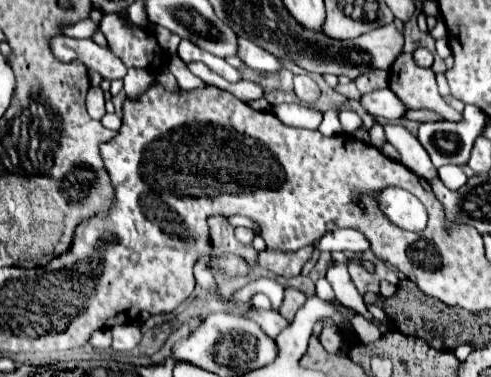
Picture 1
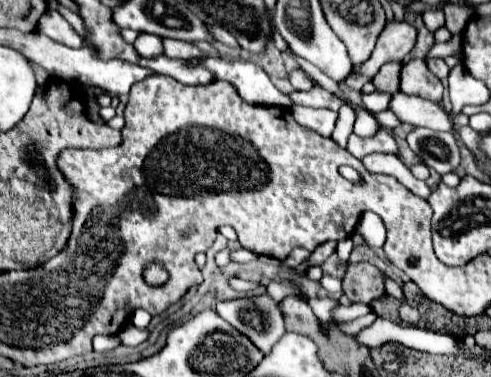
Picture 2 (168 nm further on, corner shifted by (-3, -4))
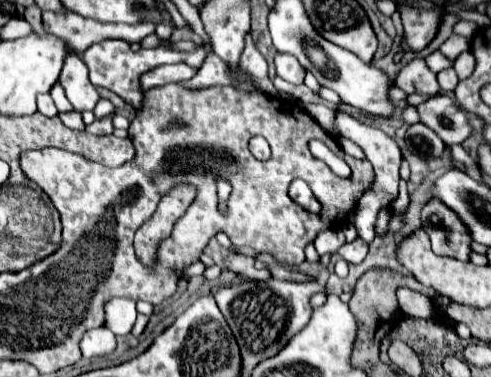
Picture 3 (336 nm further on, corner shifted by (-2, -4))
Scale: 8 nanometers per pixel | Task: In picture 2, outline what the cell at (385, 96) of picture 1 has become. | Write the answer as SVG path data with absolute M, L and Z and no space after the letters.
M402 92L392 94L390 110L398 116L400 122L412 126L426 126L432 130L452 130L452 120L438 104L422 100L418 96L406 96Z

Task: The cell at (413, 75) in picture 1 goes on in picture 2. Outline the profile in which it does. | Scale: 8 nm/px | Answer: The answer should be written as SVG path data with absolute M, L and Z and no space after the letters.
M410 60L402 66L400 90L408 96L420 96L424 100L436 102L442 106L442 82L426 68L424 60Z

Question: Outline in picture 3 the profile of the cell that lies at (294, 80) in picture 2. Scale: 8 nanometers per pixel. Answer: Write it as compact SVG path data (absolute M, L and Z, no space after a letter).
M277 52L277 56L275 56L275 68L277 68L277 76L281 76L287 82L301 84L303 78L305 78L305 68L301 68L301 64L299 64L299 60L295 56Z

